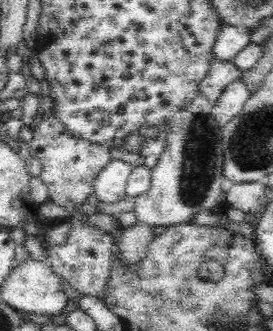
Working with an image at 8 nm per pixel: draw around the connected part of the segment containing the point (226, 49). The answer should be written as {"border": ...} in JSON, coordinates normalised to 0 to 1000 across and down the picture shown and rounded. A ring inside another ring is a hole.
{"border":[[[806,69],[806,97],[791,112],[777,163],[784,178],[799,184],[842,187],[879,154],[905,136],[916,136],[916,103],[897,82],[857,82]]]}

